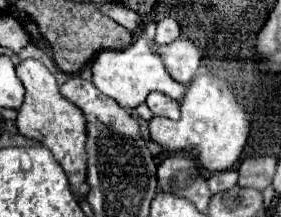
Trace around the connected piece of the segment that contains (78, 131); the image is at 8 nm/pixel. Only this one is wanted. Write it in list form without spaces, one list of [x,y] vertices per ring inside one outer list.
[[[37,60],[21,62],[21,66],[17,66],[17,78],[25,86],[25,102],[19,108],[19,116],[17,116],[19,132],[31,140],[37,140],[41,146],[49,148],[53,152],[55,160],[63,166],[73,194],[79,198],[87,198],[87,194],[89,194],[87,152],[85,152],[87,126],[85,126],[83,112],[77,110],[77,106],[73,106],[59,94],[55,76]]]

